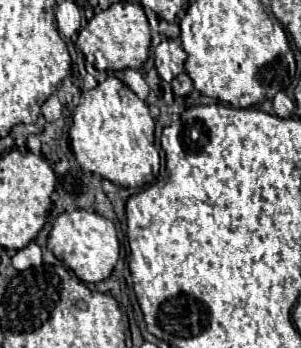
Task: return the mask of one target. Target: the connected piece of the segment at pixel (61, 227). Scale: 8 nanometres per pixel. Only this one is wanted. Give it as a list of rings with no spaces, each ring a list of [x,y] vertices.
[[[73,210],[59,214],[53,224],[53,230],[49,232],[47,248],[57,258],[61,258],[83,282],[101,282],[109,278],[119,258],[119,240],[113,222],[97,212],[87,210]]]

